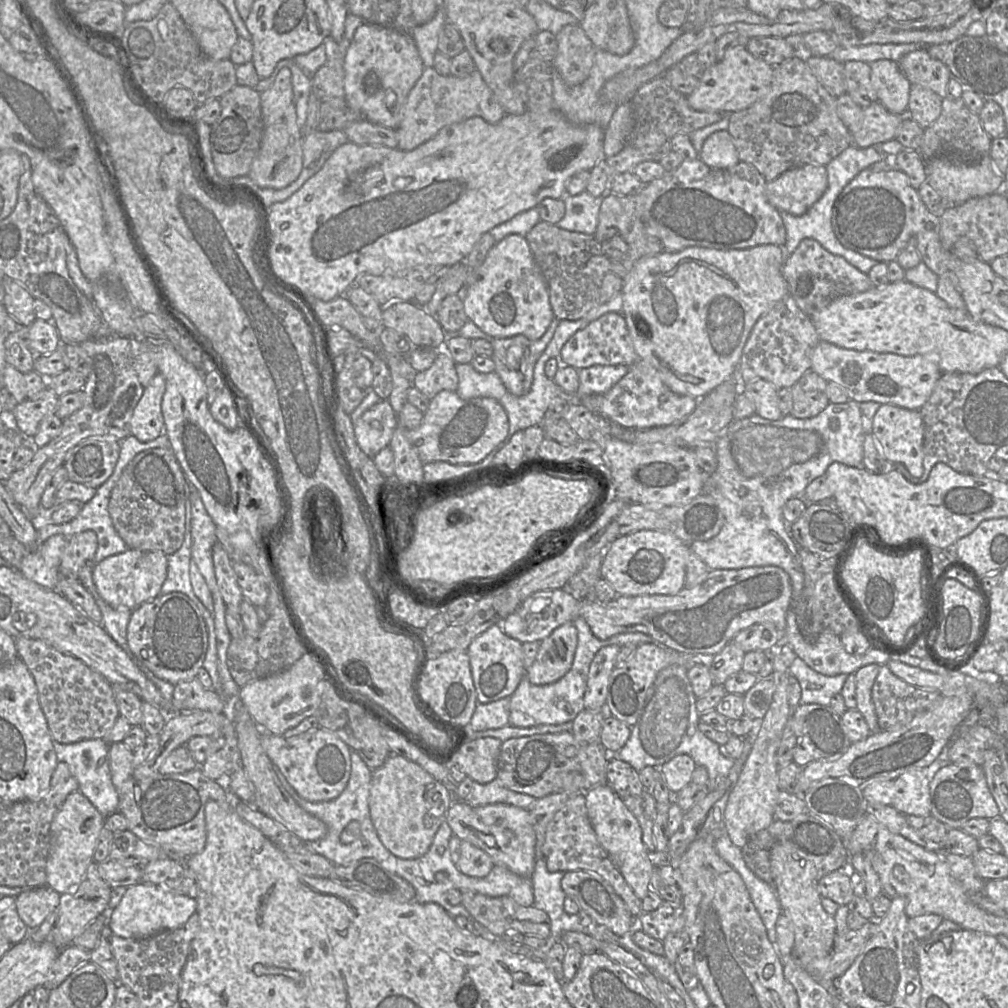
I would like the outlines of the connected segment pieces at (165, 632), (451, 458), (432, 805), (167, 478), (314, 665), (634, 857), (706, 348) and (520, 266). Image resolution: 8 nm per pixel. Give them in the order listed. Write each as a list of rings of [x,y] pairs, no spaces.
[[[183,593],[160,595],[131,611],[127,642],[132,654],[158,678],[177,684],[193,680],[203,668],[209,631],[197,604]]]
[[[443,390],[430,399],[430,404],[418,427],[405,430],[405,436],[421,461],[425,463],[443,461],[451,464],[475,464],[482,461],[506,438],[509,421],[501,404],[487,397],[461,399],[455,391]]]
[[[390,755],[379,768],[372,771],[369,797],[371,821],[383,846],[398,858],[415,859],[428,851],[453,802],[453,793],[442,782],[403,756]]]
[[[152,448],[137,454],[112,489],[108,511],[128,548],[175,553],[183,544],[186,519],[186,477],[171,448]]]
[[[307,653],[286,670],[244,685],[238,698],[258,726],[272,735],[282,735],[314,715],[321,703],[320,683],[324,680],[331,679],[322,662]]]
[[[607,784],[589,789],[584,796],[587,815],[600,845],[621,872],[636,897],[644,898],[651,890],[651,877],[656,866],[652,862],[651,851],[642,840],[642,829],[638,820]]]
[[[759,245],[741,250],[689,247],[641,259],[621,289],[622,315],[638,359],[648,361],[676,394],[702,399],[729,378],[738,366],[756,322],[787,295],[782,274],[782,246]]]
[[[512,234],[494,244],[478,269],[478,279],[463,295],[464,311],[484,333],[496,338],[523,335],[540,339],[555,319],[544,277],[524,236]]]

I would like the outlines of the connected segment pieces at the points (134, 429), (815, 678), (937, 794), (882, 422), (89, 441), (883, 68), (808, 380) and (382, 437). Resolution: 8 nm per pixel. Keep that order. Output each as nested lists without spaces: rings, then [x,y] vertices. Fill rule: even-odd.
[[[157,374],[147,385],[130,420],[131,436],[141,442],[152,441],[164,434],[164,418],[161,410],[166,382]]]
[[[796,658],[789,668],[801,686],[800,704],[820,704],[828,706],[831,699],[841,692],[848,678],[847,674],[827,676],[810,668],[802,659]]]
[[[948,764],[942,767],[930,781],[930,815],[948,829],[961,827],[970,819],[999,817],[999,808],[987,786],[982,766]]]
[[[891,404],[881,405],[872,419],[871,434],[879,443],[885,460],[902,464],[912,477],[922,476],[924,427],[918,410],[908,410]]]
[[[88,437],[70,449],[63,466],[68,480],[97,489],[113,473],[120,454],[118,441],[108,437]]]
[[[877,60],[869,63],[870,79],[877,95],[877,102],[891,113],[906,116],[911,83],[897,62]]]
[[[807,371],[792,387],[793,407],[790,415],[798,419],[817,416],[829,404],[827,381],[815,371]]]
[[[381,400],[366,410],[354,423],[354,433],[360,449],[368,456],[375,456],[389,446],[398,414],[388,400]]]

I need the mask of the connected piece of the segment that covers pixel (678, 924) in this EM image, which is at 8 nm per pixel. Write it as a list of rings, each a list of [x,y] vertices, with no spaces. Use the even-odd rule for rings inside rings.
[[[662,903],[657,909],[637,916],[633,932],[642,931],[662,941],[670,932],[683,930],[684,923],[682,905],[672,907],[668,903]]]

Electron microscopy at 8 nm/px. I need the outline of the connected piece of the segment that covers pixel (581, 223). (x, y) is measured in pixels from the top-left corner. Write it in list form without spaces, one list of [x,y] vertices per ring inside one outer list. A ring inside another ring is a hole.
[[[606,188],[603,194],[598,197],[594,197],[586,191],[581,192],[576,196],[565,197],[565,194],[567,193],[564,192],[564,195],[560,197],[560,199],[565,203],[565,215],[558,223],[556,223],[556,225],[559,228],[568,231],[579,232],[583,234],[593,234],[597,229],[598,213],[601,203],[603,199],[606,196],[609,196],[611,193],[612,192],[609,190],[609,188]]]

